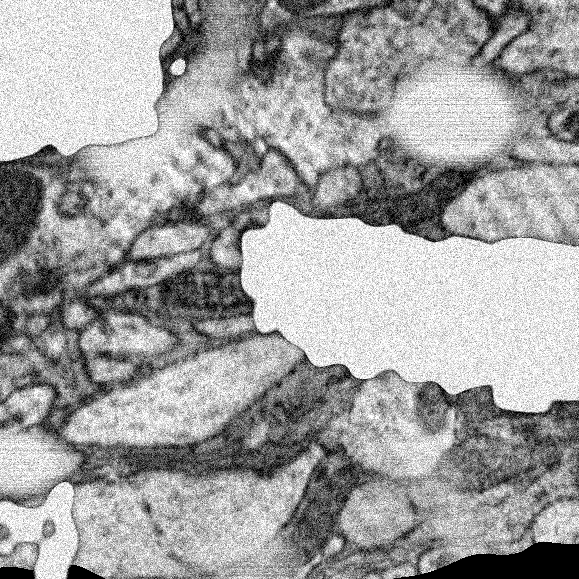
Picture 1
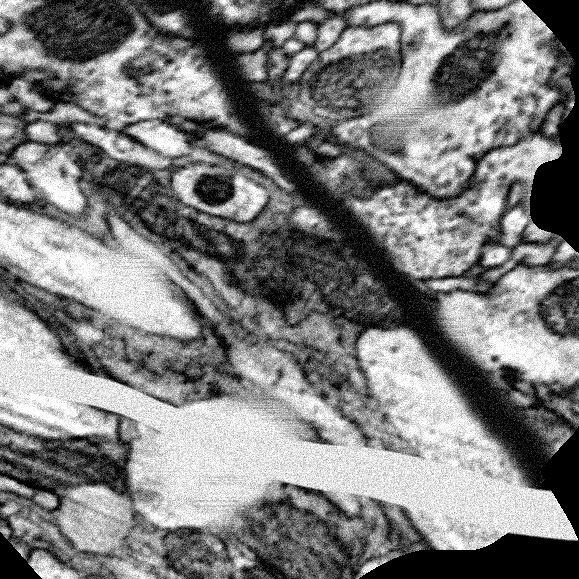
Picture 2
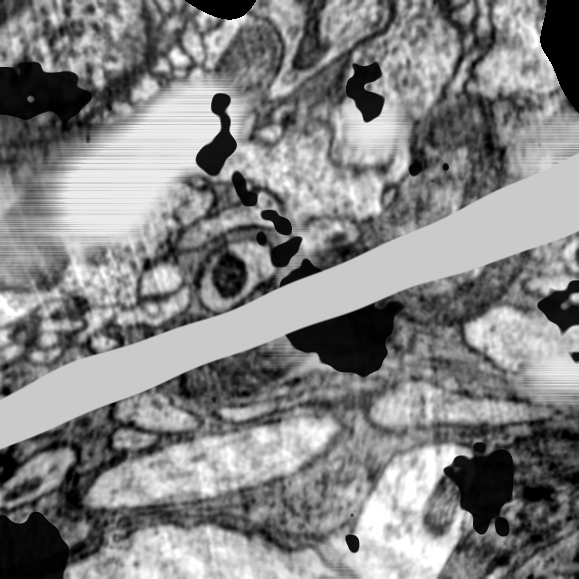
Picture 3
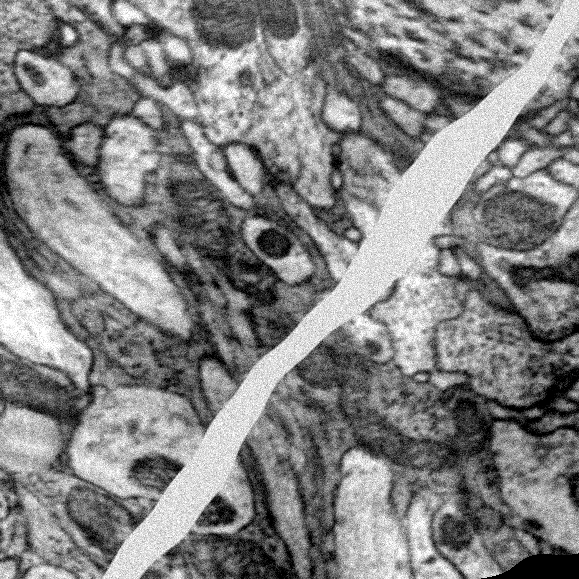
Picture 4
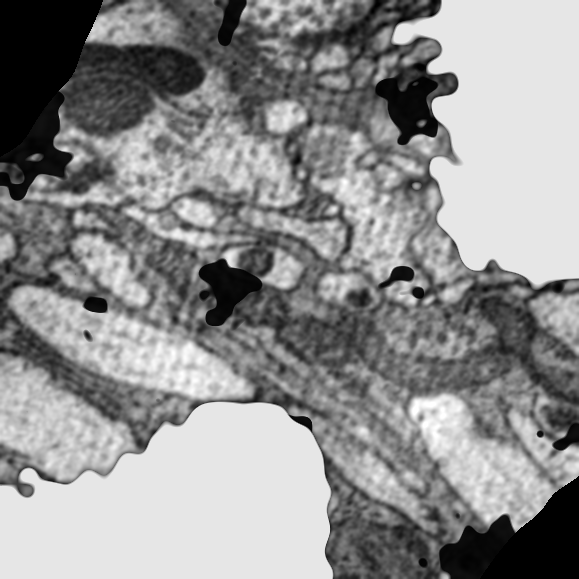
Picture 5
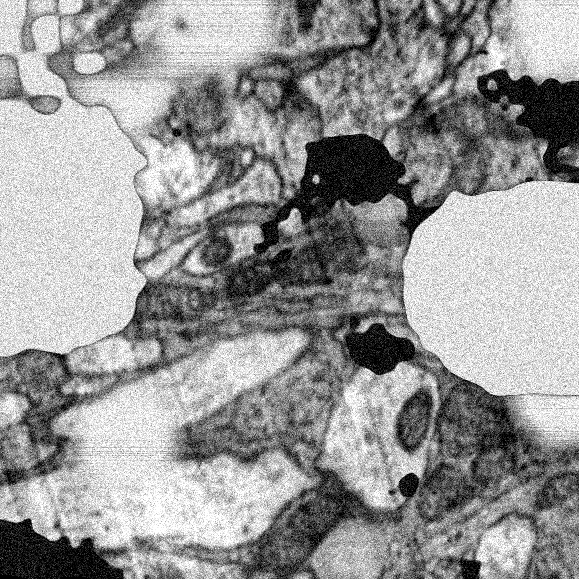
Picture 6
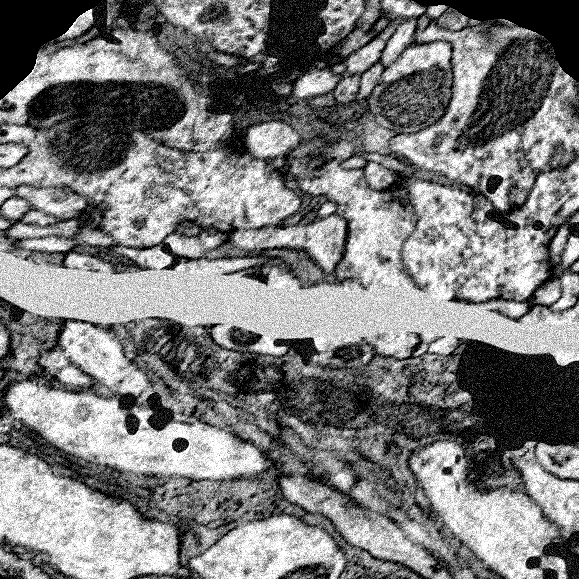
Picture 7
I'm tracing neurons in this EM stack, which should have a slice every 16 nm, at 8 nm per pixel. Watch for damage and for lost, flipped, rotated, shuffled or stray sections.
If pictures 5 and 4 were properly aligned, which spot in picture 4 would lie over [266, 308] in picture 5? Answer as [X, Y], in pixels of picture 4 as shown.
[258, 284]

